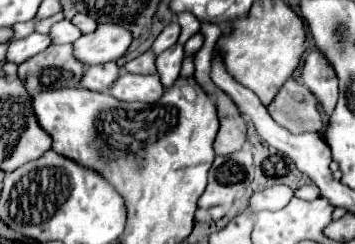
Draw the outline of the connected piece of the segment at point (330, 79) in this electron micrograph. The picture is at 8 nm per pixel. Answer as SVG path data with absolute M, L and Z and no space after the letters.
M311 51L307 55L301 77L305 85L315 93L315 97L321 101L325 113L329 115L337 103L339 79L335 77L335 71L331 69L331 63L323 57L323 53Z

